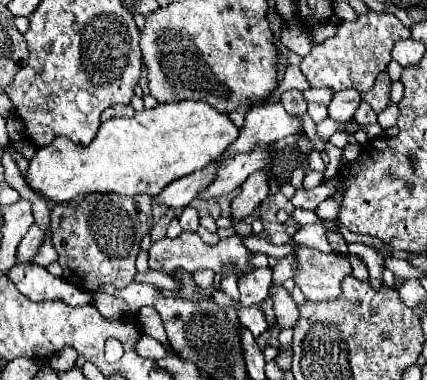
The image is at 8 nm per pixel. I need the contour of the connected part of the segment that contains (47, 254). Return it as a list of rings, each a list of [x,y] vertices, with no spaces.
[[[45,234],[45,240],[43,240],[43,244],[41,244],[41,248],[39,248],[37,256],[35,256],[35,264],[49,266],[53,262],[57,262],[57,252],[55,252],[55,248],[51,244],[51,234]]]

